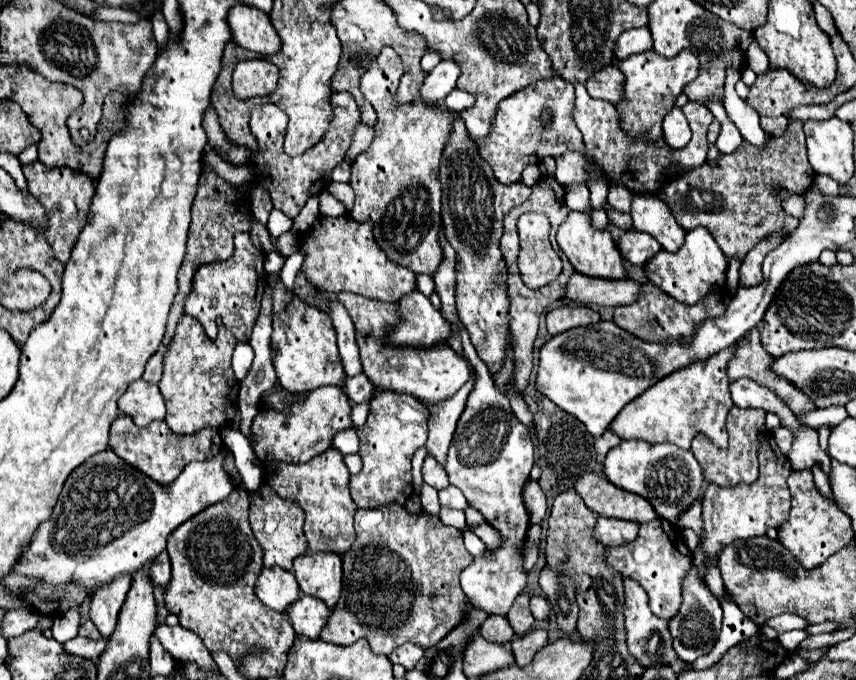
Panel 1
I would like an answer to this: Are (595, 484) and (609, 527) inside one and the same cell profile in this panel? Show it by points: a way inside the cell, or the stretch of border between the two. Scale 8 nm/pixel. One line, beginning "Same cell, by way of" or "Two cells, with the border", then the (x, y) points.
Two cells, with the border (599, 517), (619, 518), (620, 520), (637, 522), (639, 525)

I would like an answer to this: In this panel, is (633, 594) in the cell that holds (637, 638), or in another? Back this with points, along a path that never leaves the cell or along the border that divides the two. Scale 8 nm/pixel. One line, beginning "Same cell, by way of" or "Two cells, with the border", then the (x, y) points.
Same cell, by way of (641, 604)

